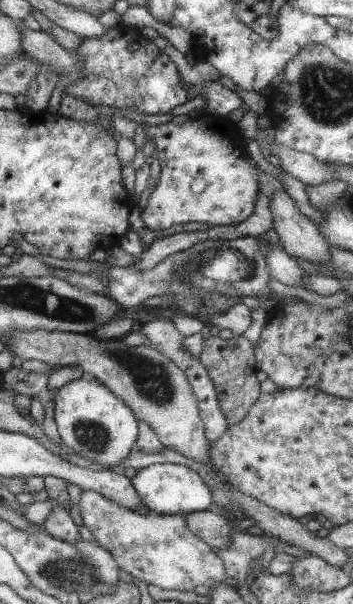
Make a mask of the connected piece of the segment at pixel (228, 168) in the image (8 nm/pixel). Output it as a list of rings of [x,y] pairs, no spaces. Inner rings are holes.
[[[190,119],[184,124],[174,124],[173,121],[163,124],[140,124],[145,141],[154,143],[154,157],[160,161],[160,173],[148,202],[142,211],[140,218],[144,222],[146,232],[152,230],[164,230],[172,225],[181,225],[189,222],[202,223],[207,226],[222,225],[234,226],[252,216],[256,206],[258,181],[256,181],[256,165],[253,161],[244,162],[240,158],[242,151],[236,144],[236,137],[228,135],[221,128],[203,128],[200,124]]]

